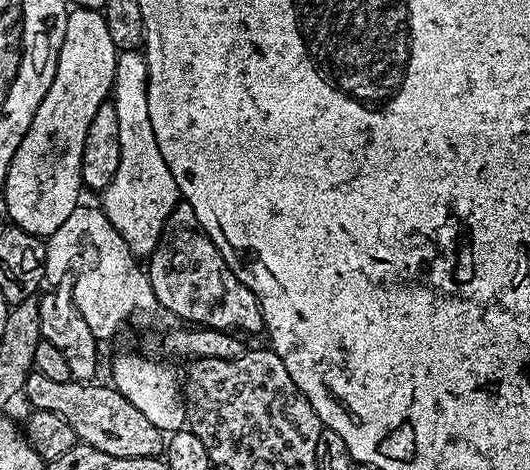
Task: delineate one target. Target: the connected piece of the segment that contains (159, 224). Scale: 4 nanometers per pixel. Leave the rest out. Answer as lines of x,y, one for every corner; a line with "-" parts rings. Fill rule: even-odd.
144,51
118,52
117,65
111,103
115,106
115,114
119,118
119,170
115,170
115,178
100,193
99,208
104,212
111,226
122,235
124,242
137,258
148,258
157,249
157,243
163,236
163,226
175,210
179,202
177,183
171,174
169,164
163,162
163,154
159,154
159,142
155,142
155,130
151,130
151,114
147,114
147,90
149,89
149,71
145,61

